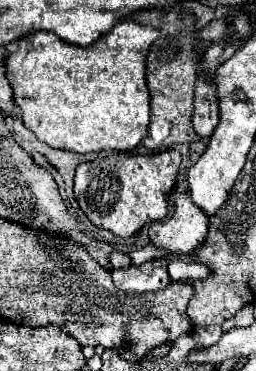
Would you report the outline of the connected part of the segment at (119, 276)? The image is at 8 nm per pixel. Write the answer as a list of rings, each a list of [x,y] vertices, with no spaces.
[[[160,259],[142,263],[138,267],[130,265],[126,269],[114,269],[112,281],[122,291],[144,293],[144,291],[164,289],[170,283],[170,277],[168,277],[168,271],[166,271],[166,259],[164,259],[164,269],[162,269]]]

